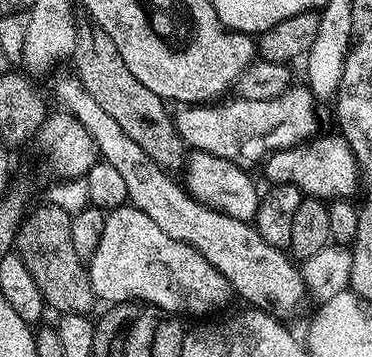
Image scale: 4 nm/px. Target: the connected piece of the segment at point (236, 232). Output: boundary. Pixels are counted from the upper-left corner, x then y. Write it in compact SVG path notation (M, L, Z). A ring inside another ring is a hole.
M68 75L59 77L53 84L53 92L61 103L58 105L71 113L81 123L83 130L87 130L87 134L91 134L100 159L115 166L116 172L123 177L128 203L147 214L167 234L167 238L186 243L197 250L226 279L232 291L245 299L246 305L278 318L295 315L301 303L307 299L300 267L282 249L268 244L252 223L236 220L206 204L200 204L196 196L184 187L181 189L170 173L151 162L151 158L139 150L139 145L127 138L123 130L119 130L115 118L111 118L111 114L107 114L107 110L103 110L95 98L91 98L76 75Z

